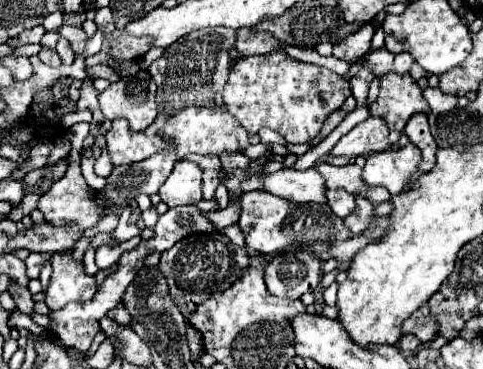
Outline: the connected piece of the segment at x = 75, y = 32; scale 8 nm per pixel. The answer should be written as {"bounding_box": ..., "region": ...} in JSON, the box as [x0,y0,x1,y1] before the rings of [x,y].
{"bounding_box":[59,26,87,56],"region":[[[61,26],[59,28],[59,34],[65,36],[69,42],[71,42],[71,48],[75,52],[75,56],[79,56],[87,44],[87,36],[81,28],[73,28],[73,26]]]}

